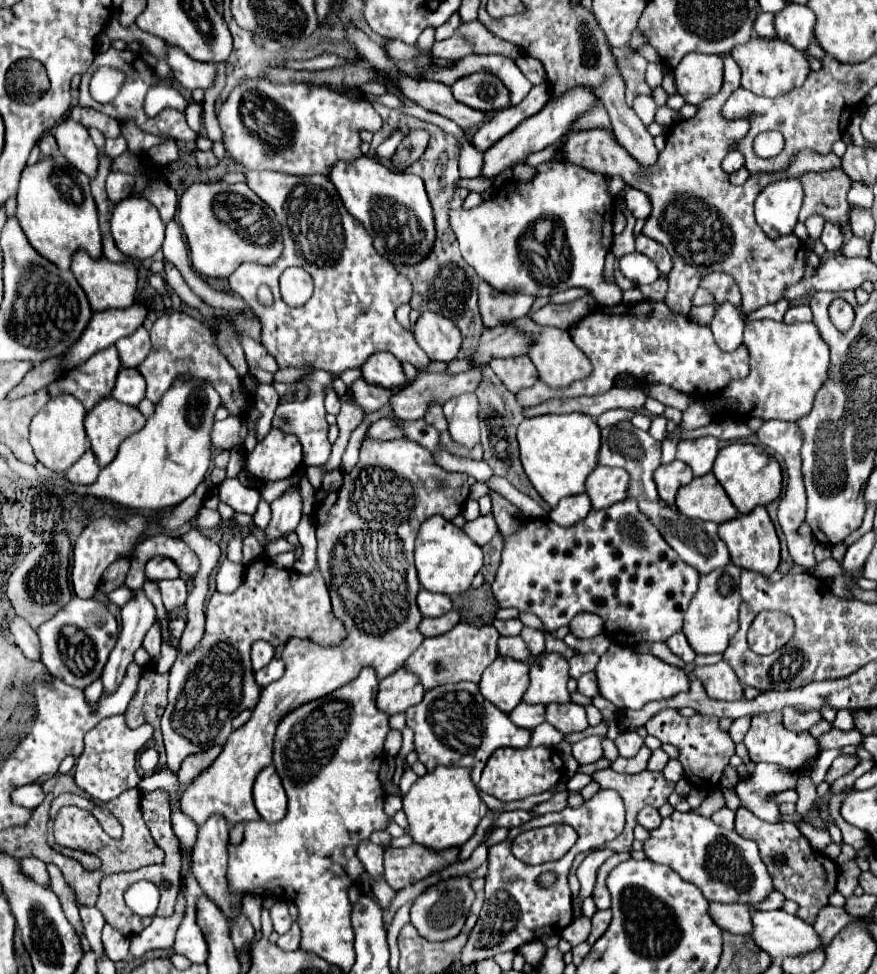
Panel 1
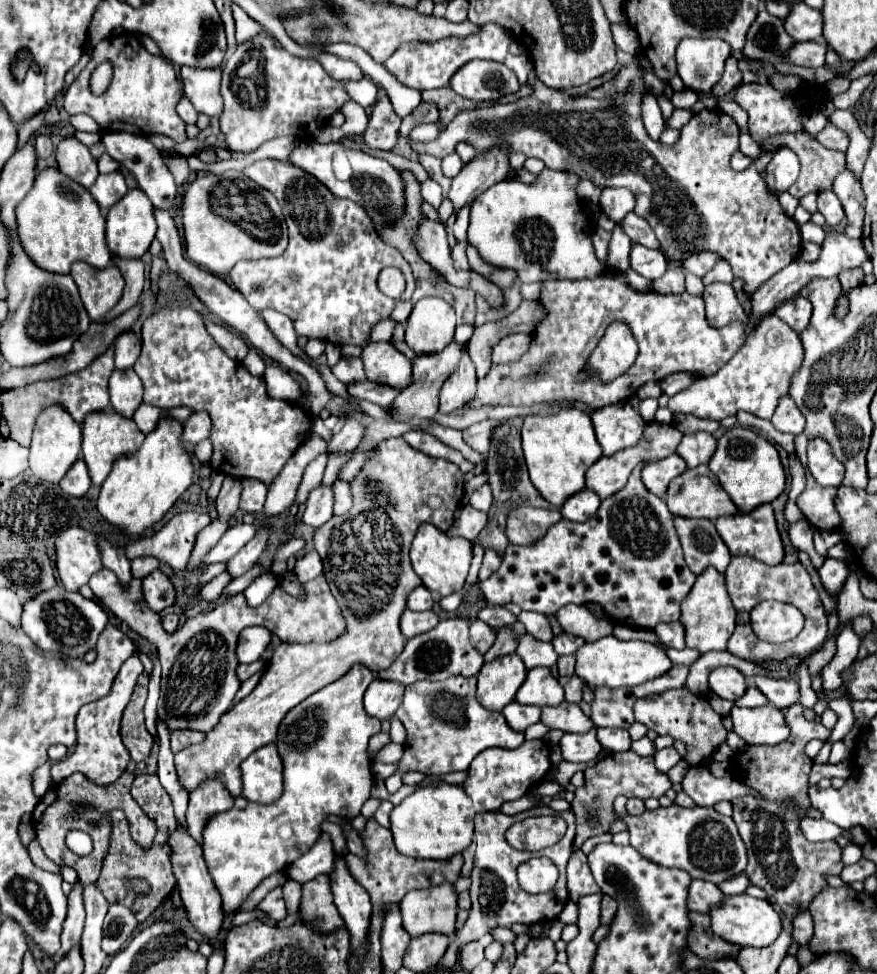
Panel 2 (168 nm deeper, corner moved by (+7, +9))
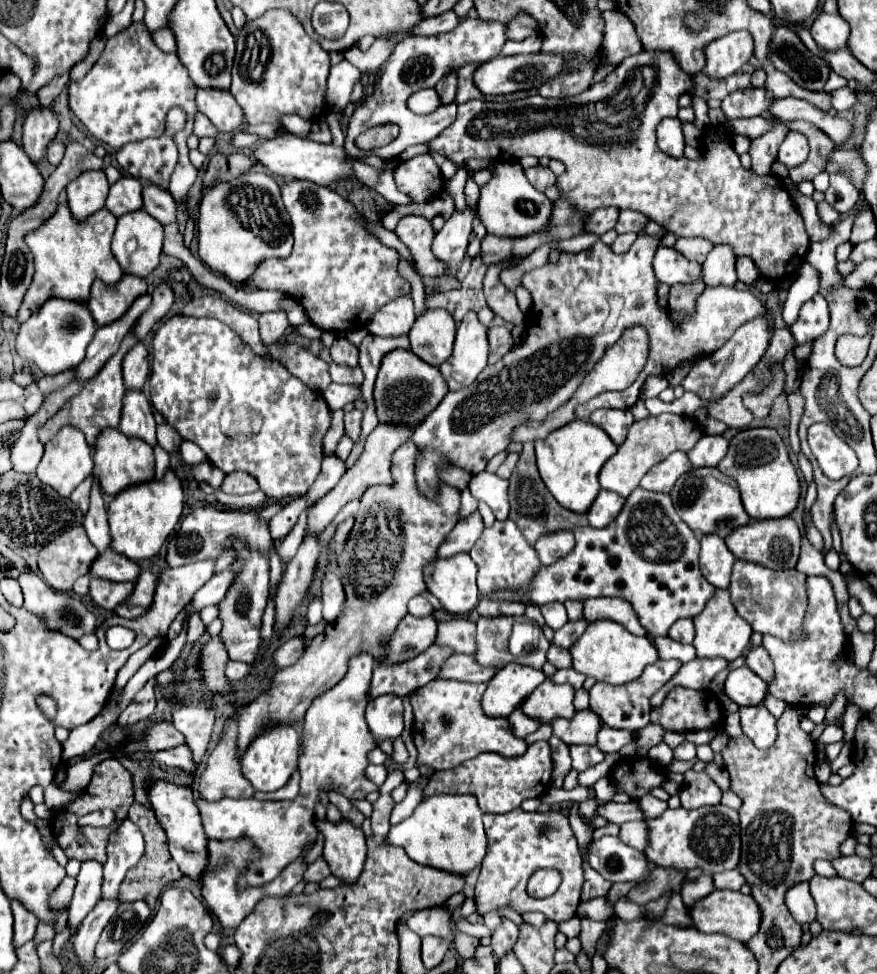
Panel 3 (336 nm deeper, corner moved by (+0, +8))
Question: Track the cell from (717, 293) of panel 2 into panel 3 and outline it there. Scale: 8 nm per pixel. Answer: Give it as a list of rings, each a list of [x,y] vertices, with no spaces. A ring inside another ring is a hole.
[[[714,245],[702,263],[702,279],[710,287],[736,287],[736,271],[734,271],[736,255],[728,245]]]

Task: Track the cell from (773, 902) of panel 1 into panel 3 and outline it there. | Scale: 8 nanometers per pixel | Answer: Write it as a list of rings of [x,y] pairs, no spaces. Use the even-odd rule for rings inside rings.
[[[732,869],[732,871],[724,871],[724,873],[718,873],[714,875],[714,885],[716,889],[740,889],[742,885],[746,883],[744,875],[740,875],[738,869]]]

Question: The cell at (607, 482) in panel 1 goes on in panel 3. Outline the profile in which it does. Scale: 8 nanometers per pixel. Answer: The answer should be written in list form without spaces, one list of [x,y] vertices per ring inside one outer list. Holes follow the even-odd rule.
[[[664,413],[660,417],[646,417],[642,421],[636,421],[630,431],[626,441],[618,447],[616,455],[612,455],[606,465],[600,471],[600,485],[602,489],[614,491],[620,497],[628,497],[634,487],[638,487],[640,479],[646,475],[646,471],[666,459],[674,451],[690,451],[692,445],[702,437],[702,427],[682,415],[672,415]]]

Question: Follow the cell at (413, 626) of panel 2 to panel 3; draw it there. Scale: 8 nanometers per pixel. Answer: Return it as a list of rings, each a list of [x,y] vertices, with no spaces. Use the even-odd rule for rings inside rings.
[[[406,615],[394,635],[388,641],[386,647],[386,657],[382,663],[400,663],[400,661],[408,661],[414,659],[420,651],[428,649],[434,639],[436,639],[436,619],[434,615],[428,617],[414,617],[414,615]]]

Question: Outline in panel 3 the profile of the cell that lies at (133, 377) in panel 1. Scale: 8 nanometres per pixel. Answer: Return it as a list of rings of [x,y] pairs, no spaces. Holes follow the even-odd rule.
[[[142,391],[124,393],[120,431],[124,435],[136,435],[146,443],[156,445],[156,423],[152,417],[152,405]]]

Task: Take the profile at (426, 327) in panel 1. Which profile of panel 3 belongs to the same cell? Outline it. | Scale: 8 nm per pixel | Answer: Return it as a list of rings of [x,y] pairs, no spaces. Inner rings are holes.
[[[428,309],[410,329],[412,351],[426,363],[438,367],[452,353],[456,321],[446,309]]]

